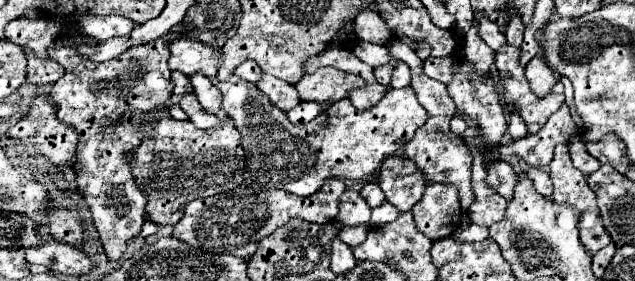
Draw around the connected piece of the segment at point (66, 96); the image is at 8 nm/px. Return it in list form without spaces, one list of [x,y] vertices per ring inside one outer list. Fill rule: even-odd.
[[[177,26],[161,40],[129,48],[129,52],[107,62],[85,60],[69,40],[63,40],[61,44],[53,42],[47,48],[47,54],[65,68],[65,74],[51,88],[51,100],[57,108],[57,118],[69,124],[79,136],[77,156],[73,160],[77,190],[93,214],[93,222],[109,260],[121,258],[127,248],[127,238],[139,236],[145,222],[147,198],[133,180],[129,152],[133,152],[145,136],[153,136],[157,124],[151,124],[147,116],[157,108],[165,108],[167,100],[173,96],[167,46],[175,38],[193,38],[193,30]],[[105,80],[109,80],[113,88],[105,88],[105,92],[93,90],[95,84],[103,84]]]

